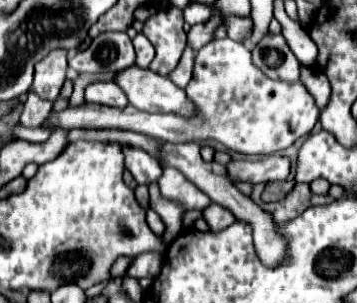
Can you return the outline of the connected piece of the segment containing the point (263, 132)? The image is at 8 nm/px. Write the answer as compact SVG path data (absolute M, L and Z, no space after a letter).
M217 39L207 43L203 49L199 49L197 59L195 59L195 69L193 69L193 79L185 87L187 97L199 107L199 117L195 119L183 119L177 115L151 115L145 111L135 109L133 105L127 105L125 109L115 109L115 107L105 107L105 105L93 105L93 103L83 103L77 107L67 107L59 113L51 113L41 127L51 127L51 129L75 129L75 127L85 127L85 129L125 129L125 131L135 131L135 133L145 133L151 137L165 139L169 143L187 143L187 141L199 141L199 139L215 139L223 145L227 145L233 151L247 153L247 155L271 155L277 151L287 149L293 145L299 137L309 135L313 125L319 119L319 109L315 107L313 97L307 93L307 89L301 83L285 83L285 81L273 81L255 63L251 63L251 51L237 41L231 39Z

